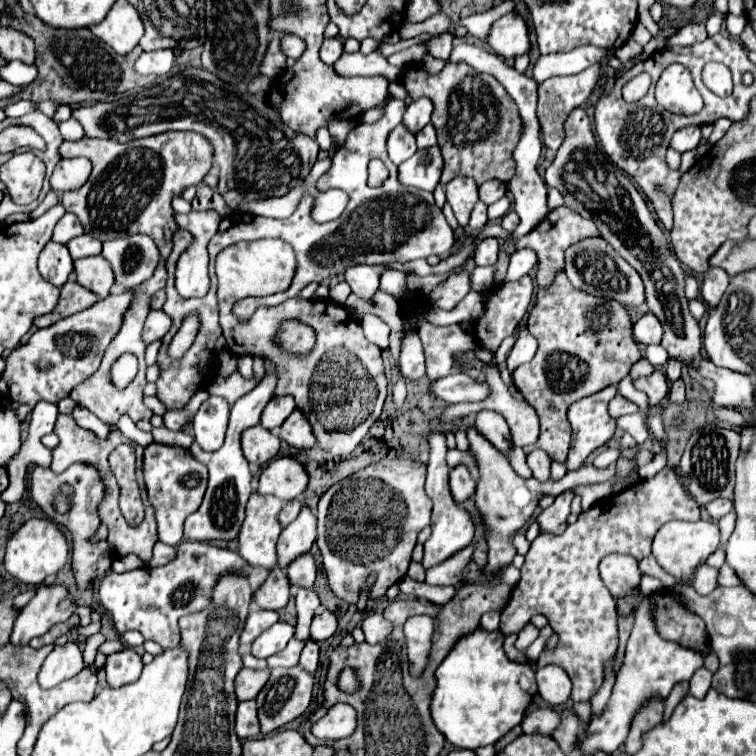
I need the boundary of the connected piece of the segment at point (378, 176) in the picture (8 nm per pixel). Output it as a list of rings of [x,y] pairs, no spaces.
[[[372,159],[368,165],[368,185],[370,187],[380,187],[388,179],[388,169],[380,159]]]

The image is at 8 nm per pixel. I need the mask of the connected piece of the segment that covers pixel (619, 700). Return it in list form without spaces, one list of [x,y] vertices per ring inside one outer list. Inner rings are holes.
[[[644,599],[640,609],[636,611],[636,623],[626,645],[626,659],[620,673],[616,675],[616,685],[612,689],[608,707],[600,717],[590,719],[584,739],[580,741],[580,749],[590,755],[594,755],[596,751],[604,751],[610,755],[616,749],[620,749],[628,737],[636,713],[652,699],[666,701],[666,697],[678,681],[689,681],[695,671],[703,665],[702,655],[690,653],[690,649],[684,649],[672,641],[664,641],[656,633],[656,627],[652,625],[652,605],[648,605],[648,599]]]

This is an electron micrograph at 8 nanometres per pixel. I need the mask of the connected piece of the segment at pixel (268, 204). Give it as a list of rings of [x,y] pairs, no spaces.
[[[330,157],[324,161],[316,161],[316,165],[312,167],[312,171],[308,173],[308,177],[304,179],[302,185],[294,187],[288,195],[284,197],[272,197],[268,201],[256,201],[256,203],[248,203],[242,205],[242,213],[252,213],[252,215],[262,215],[262,217],[272,217],[272,219],[286,219],[294,213],[296,205],[300,203],[300,199],[304,195],[312,195],[316,191],[316,181],[322,173],[326,173],[330,169]]]

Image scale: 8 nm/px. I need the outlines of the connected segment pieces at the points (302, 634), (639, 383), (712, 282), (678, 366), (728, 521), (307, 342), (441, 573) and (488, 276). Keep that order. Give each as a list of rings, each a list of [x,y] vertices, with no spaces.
[[[300,587],[296,591],[296,611],[298,611],[298,623],[296,623],[296,637],[302,641],[310,639],[310,621],[320,607],[320,599],[312,589]]]
[[[654,371],[650,377],[640,377],[634,381],[634,387],[638,391],[644,391],[650,397],[650,407],[658,405],[666,393],[668,393],[668,381],[662,371]]]
[[[710,267],[706,273],[704,273],[704,281],[702,281],[702,287],[700,287],[700,299],[708,305],[708,307],[716,307],[722,293],[726,291],[728,287],[728,273],[724,273],[720,267]]]
[[[669,358],[667,361],[667,368],[665,371],[665,375],[667,379],[672,383],[681,377],[681,370],[683,367],[682,361],[680,359],[672,359]]]
[[[732,511],[732,513],[728,513],[726,517],[722,517],[722,519],[718,521],[718,527],[720,527],[720,535],[722,535],[720,547],[724,547],[724,545],[726,545],[726,541],[728,541],[728,537],[732,535],[732,531],[734,531],[734,521],[736,521],[736,515],[734,515],[734,511]]]
[[[286,319],[278,327],[274,343],[282,353],[288,353],[290,357],[304,357],[312,351],[316,343],[316,333],[310,325],[304,325],[298,319]]]
[[[474,543],[468,545],[466,549],[458,551],[450,559],[446,559],[444,563],[428,569],[424,583],[428,583],[428,585],[440,585],[440,587],[444,587],[444,585],[452,585],[454,587],[456,583],[462,581],[462,569],[470,563],[472,551],[474,551]]]
[[[476,267],[472,271],[472,291],[486,291],[494,285],[494,267]]]

